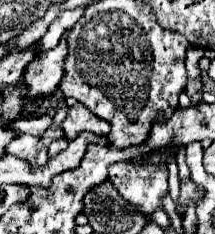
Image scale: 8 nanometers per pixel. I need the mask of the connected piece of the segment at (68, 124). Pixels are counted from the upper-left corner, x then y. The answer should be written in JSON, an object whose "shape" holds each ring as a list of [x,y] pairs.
{"shape":[[[76,103],[74,107],[68,109],[68,115],[62,123],[62,131],[66,135],[68,141],[72,141],[72,137],[76,137],[76,133],[80,131],[100,131],[100,133],[108,133],[106,129],[106,121],[98,119],[92,111],[88,111],[82,103]]]}

